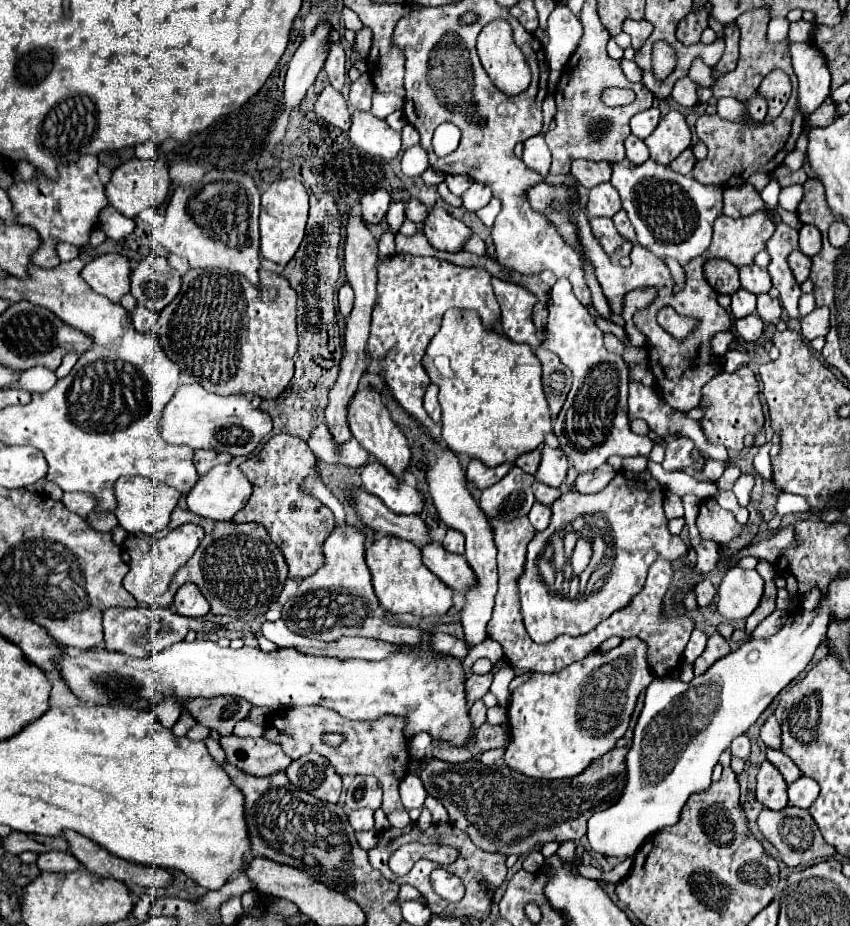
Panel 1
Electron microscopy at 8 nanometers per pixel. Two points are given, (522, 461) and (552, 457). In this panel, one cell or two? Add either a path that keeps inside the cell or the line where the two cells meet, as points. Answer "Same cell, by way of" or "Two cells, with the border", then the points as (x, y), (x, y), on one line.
Two cells, with the border (534, 475), (537, 473), (537, 470), (539, 469), (539, 464), (541, 463), (541, 449)

